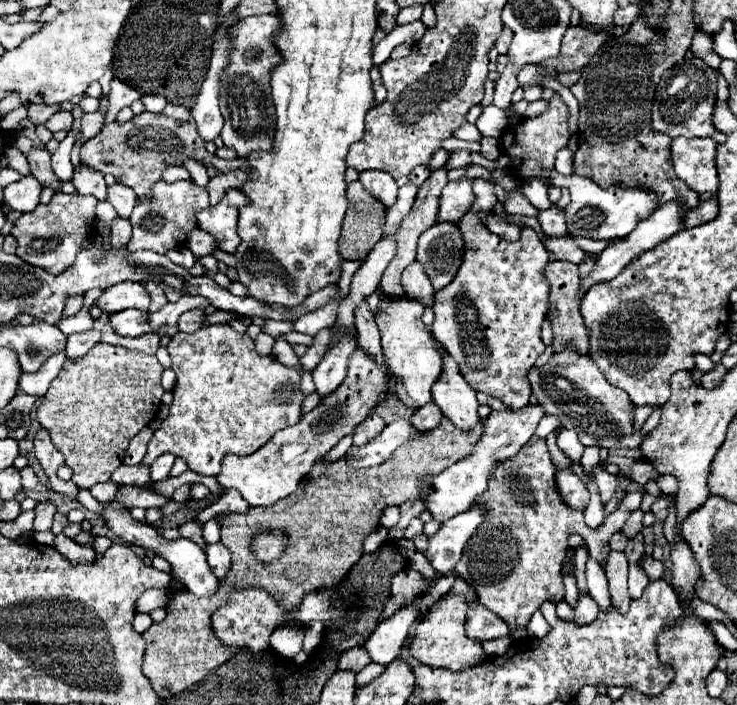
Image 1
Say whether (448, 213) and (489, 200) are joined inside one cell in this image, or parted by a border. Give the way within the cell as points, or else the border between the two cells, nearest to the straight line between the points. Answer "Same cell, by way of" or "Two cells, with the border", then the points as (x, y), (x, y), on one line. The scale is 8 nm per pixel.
Two cells, with the border (471, 209), (474, 200), (477, 199), (476, 193), (473, 189), (473, 180)

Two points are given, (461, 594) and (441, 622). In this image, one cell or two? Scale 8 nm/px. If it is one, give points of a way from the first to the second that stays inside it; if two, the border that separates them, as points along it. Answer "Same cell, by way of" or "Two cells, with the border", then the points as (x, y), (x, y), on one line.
Same cell, by way of (450, 610)

